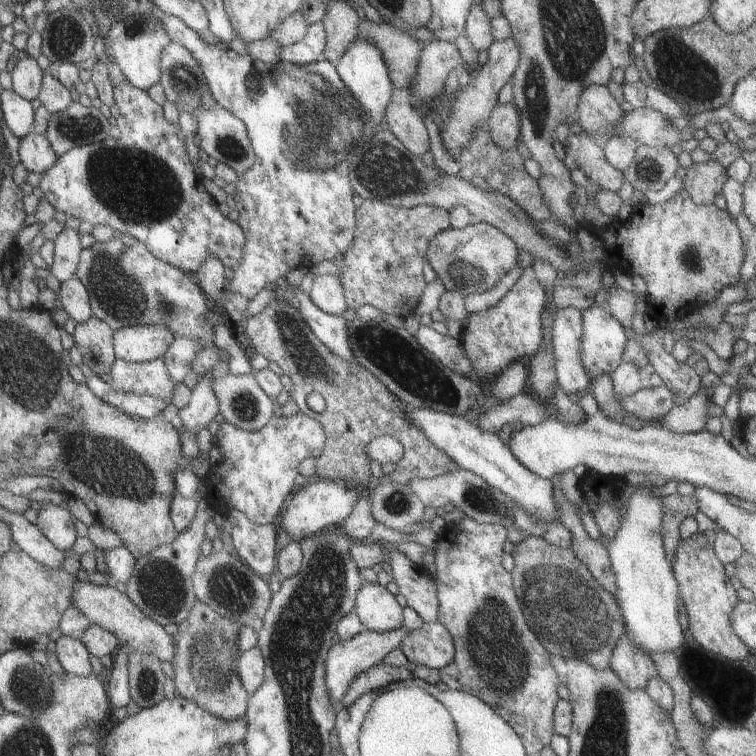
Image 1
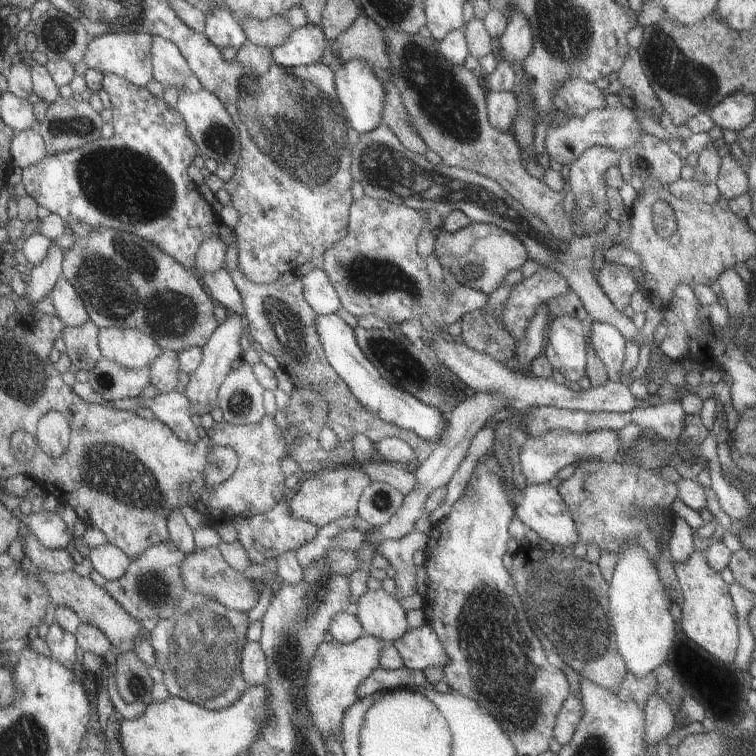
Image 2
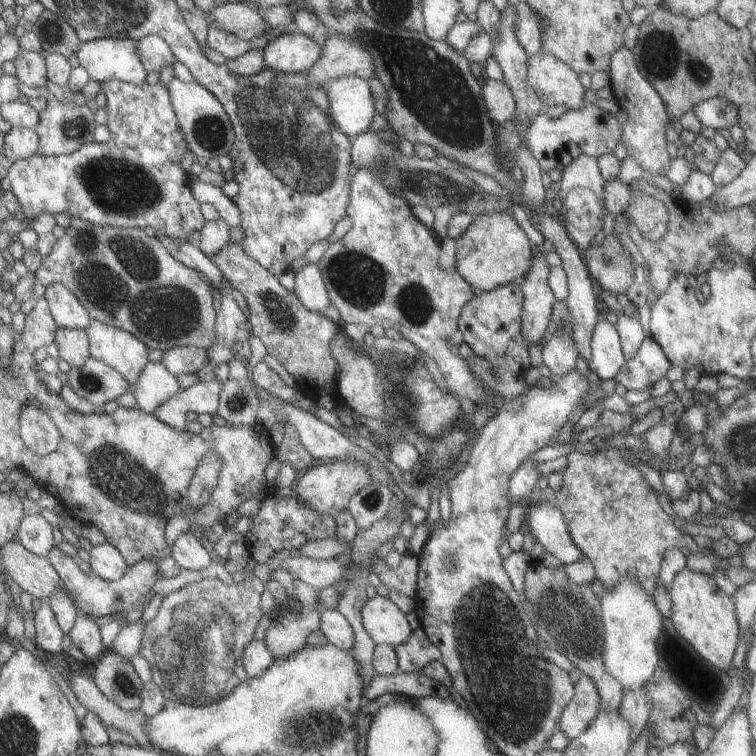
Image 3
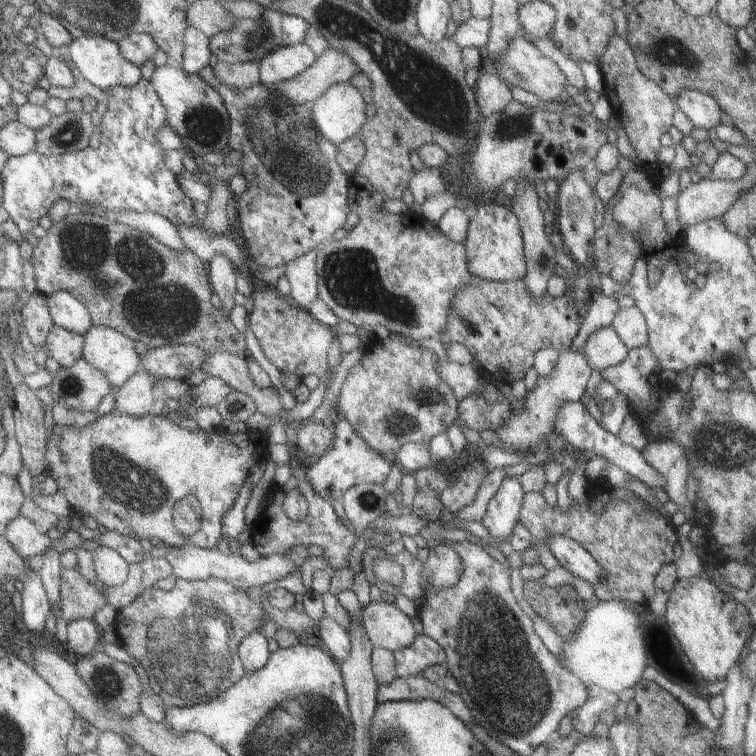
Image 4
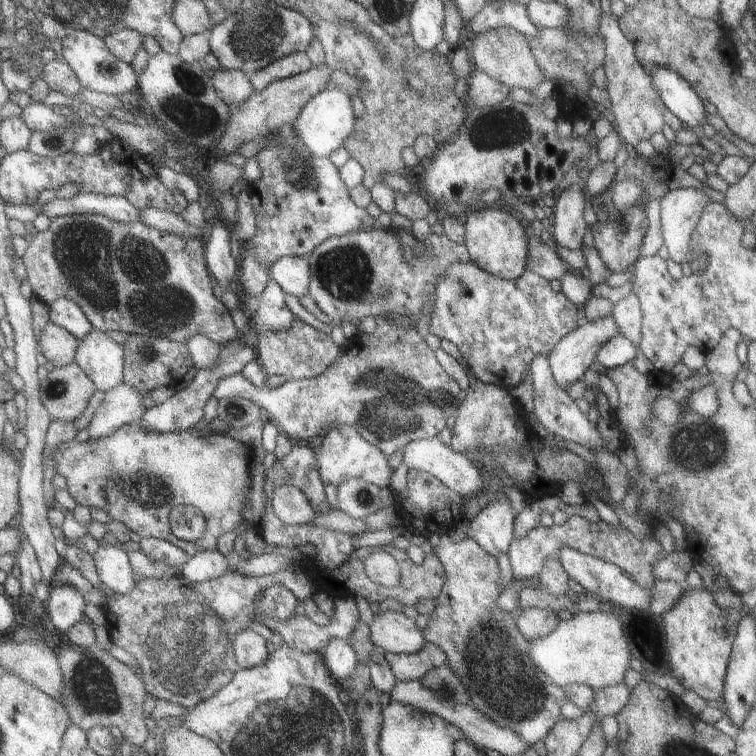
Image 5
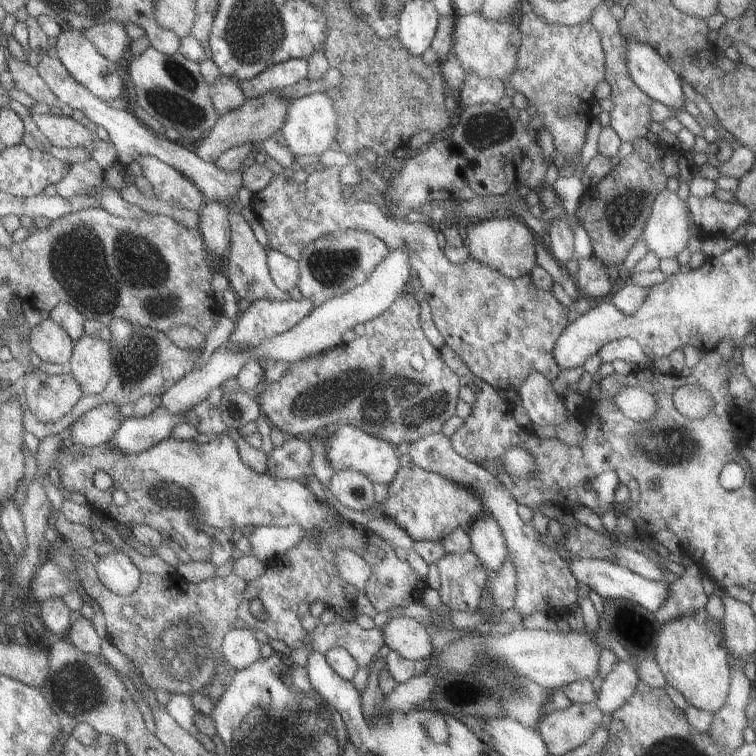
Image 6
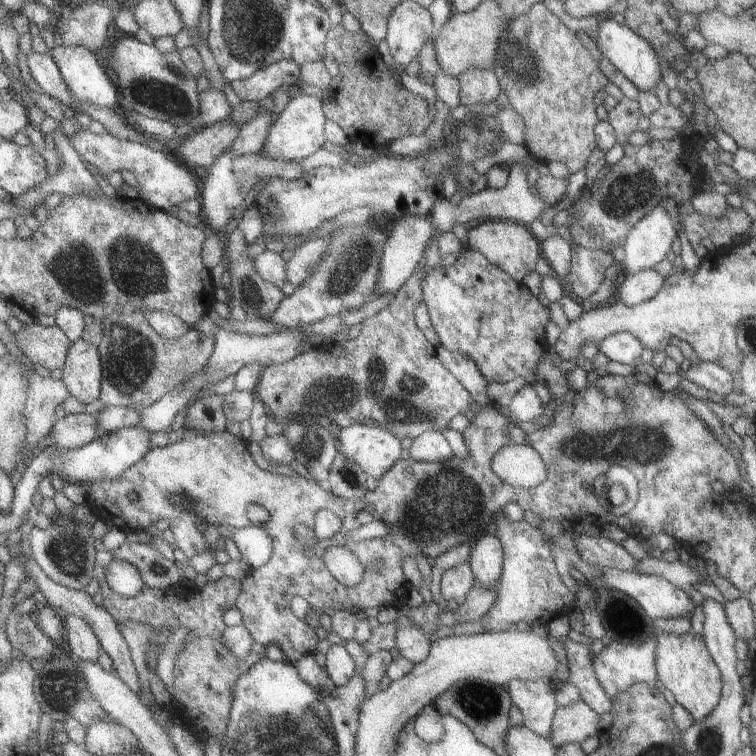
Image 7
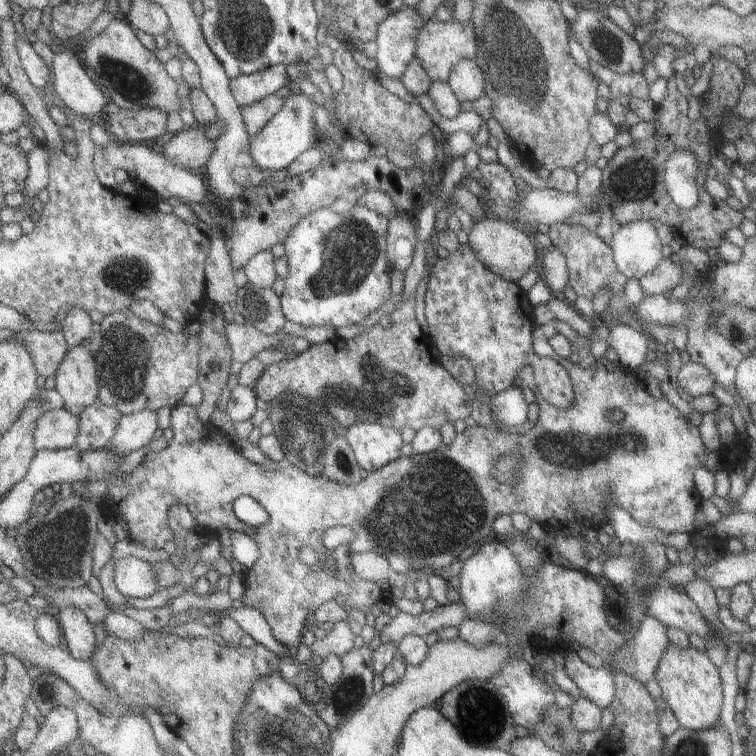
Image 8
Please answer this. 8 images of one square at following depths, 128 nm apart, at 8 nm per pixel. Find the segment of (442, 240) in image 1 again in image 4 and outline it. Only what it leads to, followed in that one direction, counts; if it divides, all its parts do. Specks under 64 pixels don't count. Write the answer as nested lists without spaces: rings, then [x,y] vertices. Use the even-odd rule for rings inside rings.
[[[482,204],[476,209],[476,214],[467,227],[467,236],[463,243],[469,273],[492,281],[515,282],[523,279],[527,272],[523,235],[519,221],[510,207]]]

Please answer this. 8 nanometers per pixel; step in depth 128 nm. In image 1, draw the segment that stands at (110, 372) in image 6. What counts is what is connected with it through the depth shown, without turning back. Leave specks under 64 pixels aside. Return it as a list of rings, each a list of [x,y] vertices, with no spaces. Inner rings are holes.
[[[164,324],[138,325],[116,331],[116,356],[128,362],[161,359],[178,340],[176,332]]]

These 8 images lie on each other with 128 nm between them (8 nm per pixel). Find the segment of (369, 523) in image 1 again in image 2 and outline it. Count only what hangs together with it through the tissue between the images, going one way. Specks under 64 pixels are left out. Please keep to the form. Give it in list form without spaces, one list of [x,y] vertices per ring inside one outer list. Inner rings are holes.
[[[355,516],[344,517],[340,518],[340,520],[333,520],[326,526],[319,528],[316,536],[314,536],[310,542],[302,544],[302,546],[299,546],[295,550],[296,558],[301,566],[306,568],[306,566],[310,566],[310,564],[314,563],[314,560],[318,560],[318,556],[326,554],[328,551],[328,544],[332,542],[334,536],[338,536],[340,532],[344,532],[345,530],[352,530],[355,528],[355,519]]]

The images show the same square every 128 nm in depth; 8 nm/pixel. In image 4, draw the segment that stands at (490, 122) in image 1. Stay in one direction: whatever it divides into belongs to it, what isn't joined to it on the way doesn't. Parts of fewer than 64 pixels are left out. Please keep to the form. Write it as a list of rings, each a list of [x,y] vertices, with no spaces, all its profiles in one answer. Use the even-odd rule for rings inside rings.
[[[482,71],[472,88],[481,115],[489,116],[504,109],[513,100],[510,88],[496,74]]]

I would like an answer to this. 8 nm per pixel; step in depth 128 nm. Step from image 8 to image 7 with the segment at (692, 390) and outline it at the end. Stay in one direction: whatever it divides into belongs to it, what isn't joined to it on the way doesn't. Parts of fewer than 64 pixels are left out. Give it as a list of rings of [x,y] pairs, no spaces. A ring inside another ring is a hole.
[[[708,361],[691,364],[690,368],[685,371],[687,380],[696,384],[698,388],[704,388],[714,394],[727,396],[734,390],[734,374],[724,370],[722,366]]]

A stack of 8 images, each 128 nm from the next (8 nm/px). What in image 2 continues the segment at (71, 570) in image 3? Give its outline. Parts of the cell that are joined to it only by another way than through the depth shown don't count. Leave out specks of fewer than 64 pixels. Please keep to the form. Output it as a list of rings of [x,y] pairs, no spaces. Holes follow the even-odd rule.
[[[22,520],[21,540],[24,540],[24,550],[26,555],[31,559],[34,566],[50,570],[50,572],[63,573],[74,570],[74,558],[67,548],[54,549],[44,546],[42,542],[32,534],[28,528],[28,522]],[[166,542],[149,548],[140,558],[133,561],[126,576],[110,581],[104,586],[112,596],[138,620],[156,618],[168,620],[174,616],[178,604],[182,602],[182,596],[186,592],[184,584],[184,572],[182,564],[186,562],[188,554],[182,552],[174,542]]]

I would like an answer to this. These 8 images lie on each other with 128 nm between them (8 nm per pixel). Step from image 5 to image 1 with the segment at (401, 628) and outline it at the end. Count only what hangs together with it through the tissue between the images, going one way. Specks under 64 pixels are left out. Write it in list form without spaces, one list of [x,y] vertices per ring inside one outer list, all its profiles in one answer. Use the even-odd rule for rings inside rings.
[[[380,584],[361,586],[353,611],[367,630],[386,632],[402,626],[404,609],[396,597]]]

